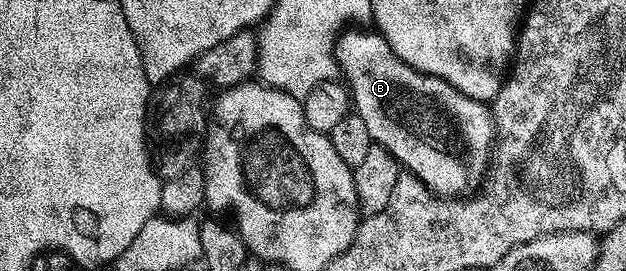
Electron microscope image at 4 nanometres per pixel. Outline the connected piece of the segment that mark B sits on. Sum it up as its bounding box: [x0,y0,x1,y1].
[337,29,494,196]

